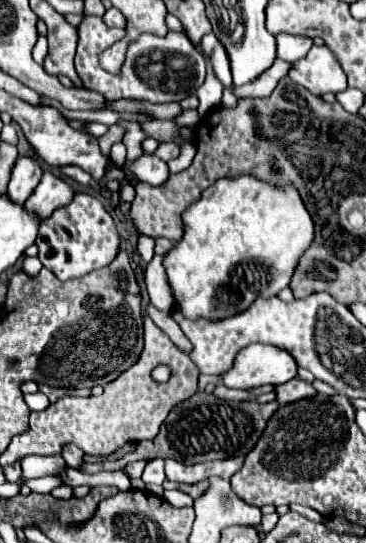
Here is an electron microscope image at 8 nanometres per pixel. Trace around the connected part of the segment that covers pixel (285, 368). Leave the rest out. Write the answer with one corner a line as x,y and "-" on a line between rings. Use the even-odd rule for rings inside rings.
251,343
237,353
233,369
223,373
223,383
235,389
257,385
281,385
297,377
297,361
287,349

